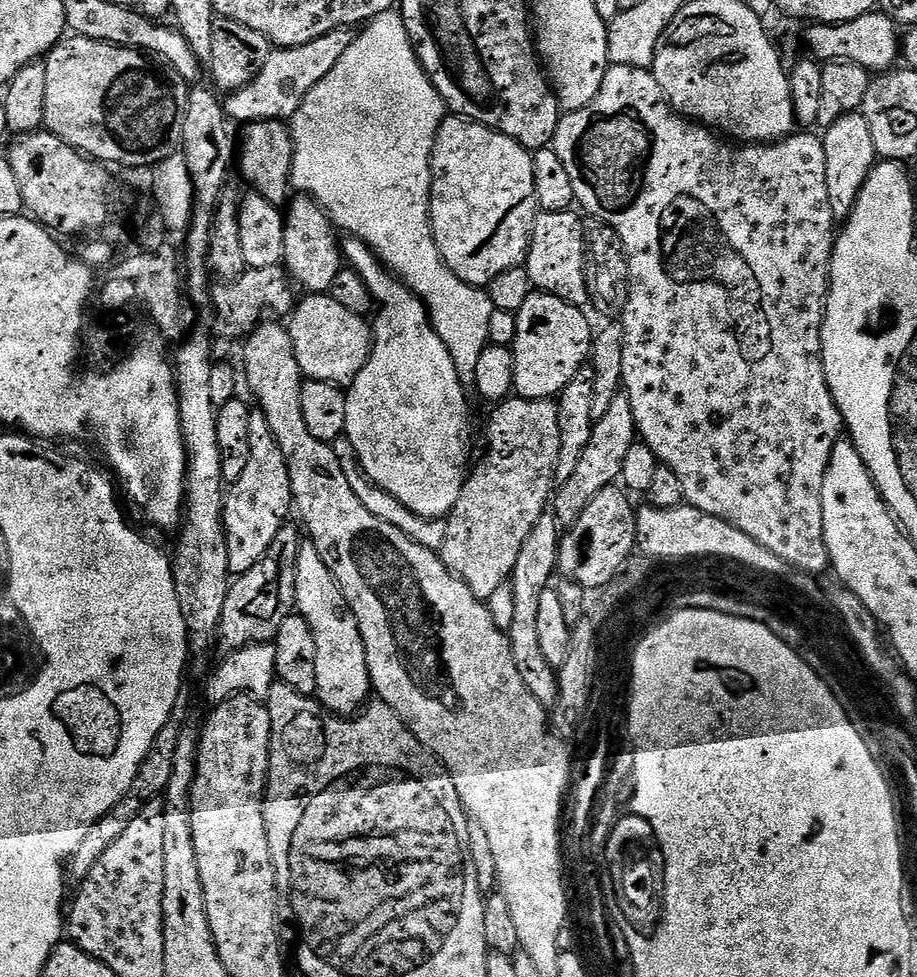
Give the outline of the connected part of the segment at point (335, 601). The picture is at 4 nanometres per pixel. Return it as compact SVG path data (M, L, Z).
M311 542L305 543L296 556L296 608L312 628L314 643L318 645L316 696L320 703L337 716L348 718L359 713L369 703L372 692L362 634L336 579L326 570L322 554Z

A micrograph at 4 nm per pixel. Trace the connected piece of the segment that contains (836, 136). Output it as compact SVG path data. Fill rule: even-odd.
M860 112L841 116L840 119L831 121L827 127L828 133L823 133L822 136L826 150L826 187L830 190L832 215L837 221L843 222L851 216L853 208L856 207L856 199L860 197L868 176L876 167L878 157L870 126Z

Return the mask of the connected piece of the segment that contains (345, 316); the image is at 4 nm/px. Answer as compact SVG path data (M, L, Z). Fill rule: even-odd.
M330 294L305 295L287 317L286 327L294 346L294 358L298 358L300 371L309 380L351 385L372 352L372 324L354 314L354 310L346 310L346 306L334 302Z

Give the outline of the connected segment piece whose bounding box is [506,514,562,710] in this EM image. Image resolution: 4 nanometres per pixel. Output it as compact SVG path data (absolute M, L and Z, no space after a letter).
M546 514L530 530L530 538L522 546L522 554L518 554L518 562L512 571L511 585L514 594L514 622L508 629L508 641L514 654L514 666L518 666L518 675L526 682L526 690L538 698L538 702L546 710L555 709L559 702L559 678L557 669L546 662L546 654L538 642L538 602L540 594L549 587L548 580L558 572L560 563L561 525L555 515Z

